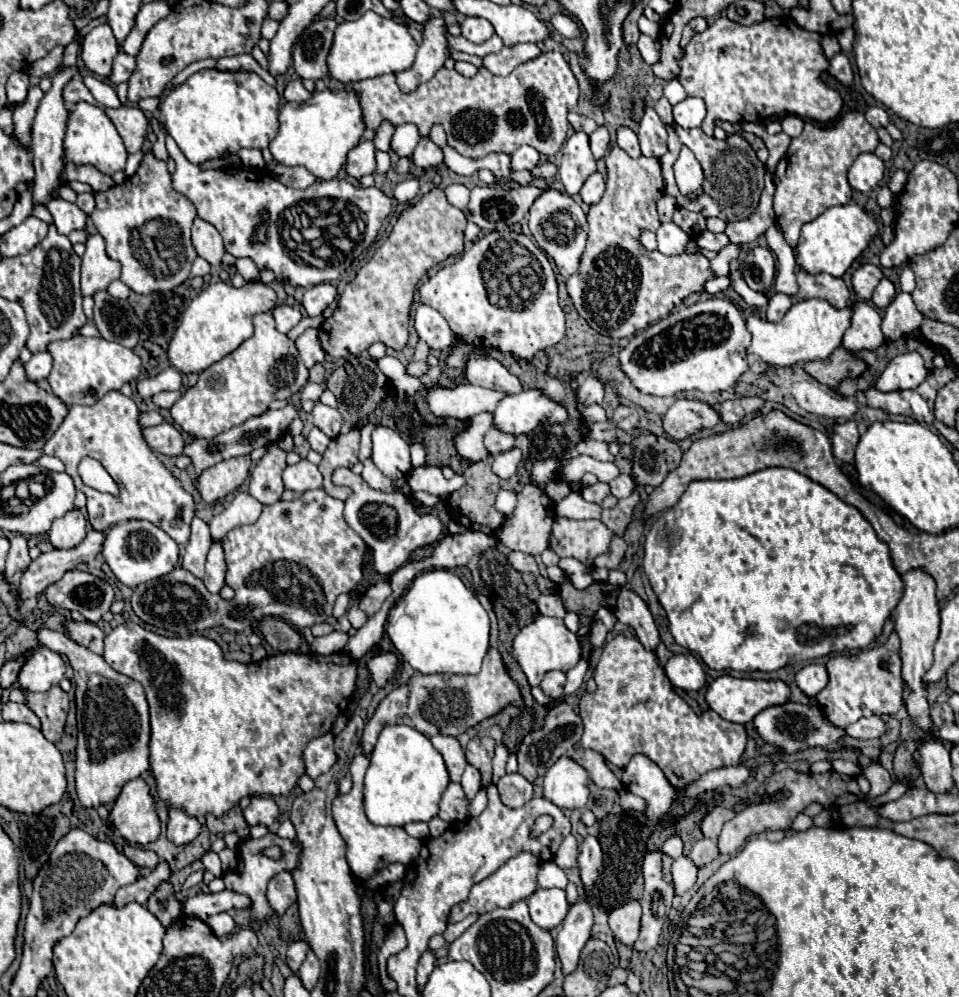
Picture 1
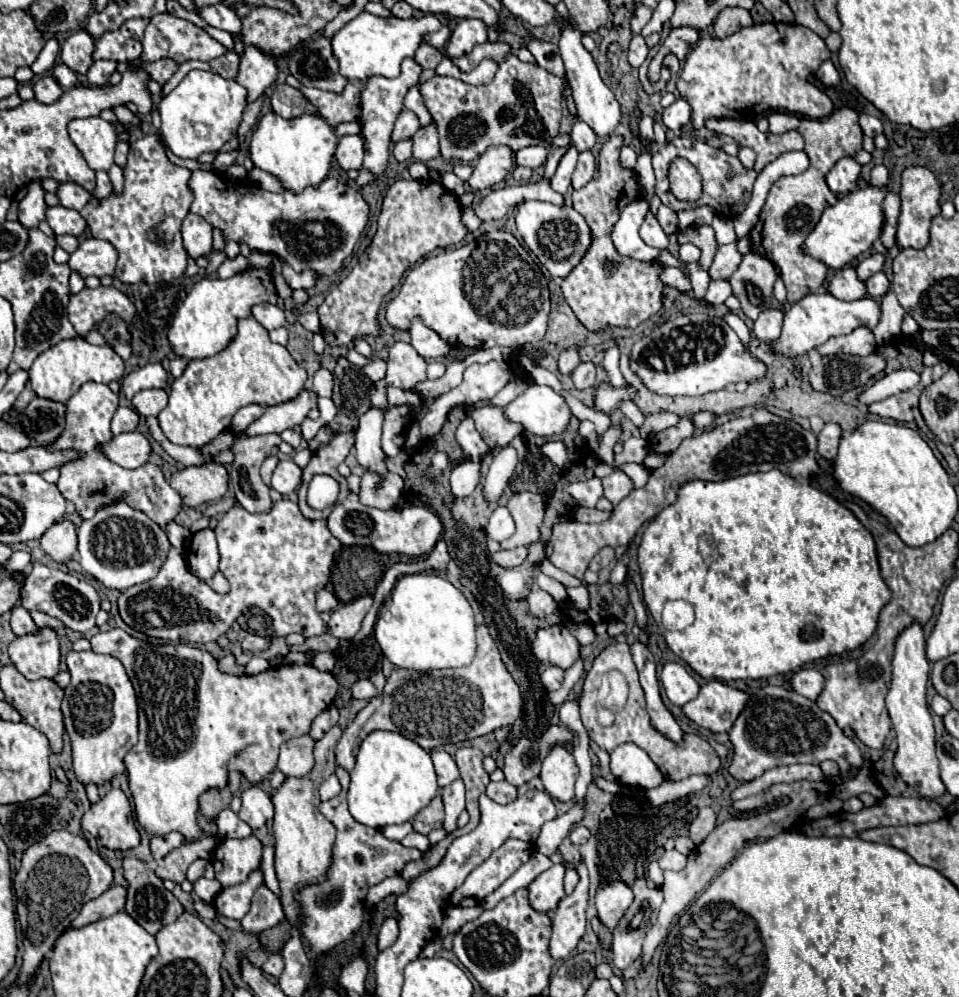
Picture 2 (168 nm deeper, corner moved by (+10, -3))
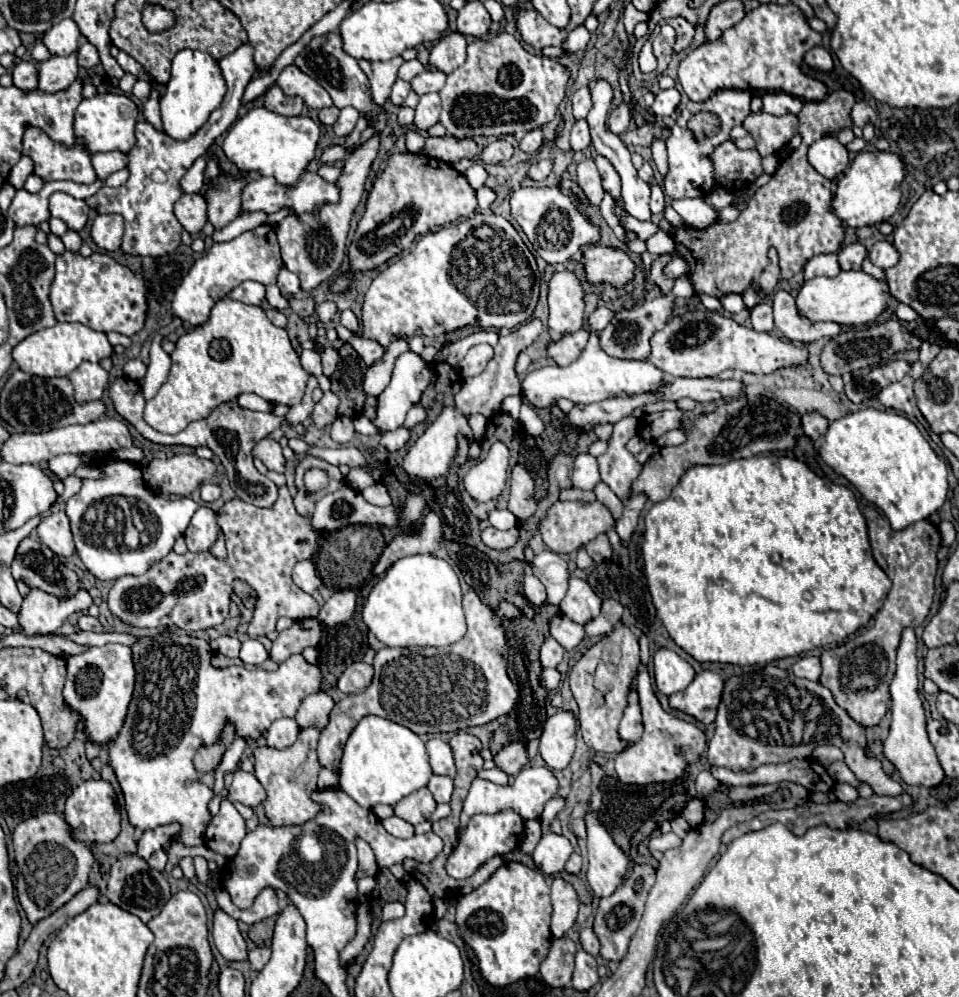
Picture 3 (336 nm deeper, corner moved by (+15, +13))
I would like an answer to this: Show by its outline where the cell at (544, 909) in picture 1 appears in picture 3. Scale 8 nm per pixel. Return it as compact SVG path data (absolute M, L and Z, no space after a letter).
M549 832L537 844L533 852L533 862L545 876L553 876L563 870L571 852L573 852L573 846L565 836Z

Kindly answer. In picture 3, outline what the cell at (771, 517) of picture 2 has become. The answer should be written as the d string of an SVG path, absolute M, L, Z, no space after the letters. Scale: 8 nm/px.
M775 454L731 460L723 466L691 466L681 476L671 496L663 502L653 504L653 508L647 512L641 554L643 554L643 572L647 578L647 588L653 596L657 616L661 618L663 626L667 628L675 644L681 646L697 662L727 662L737 666L753 666L753 664L767 664L777 658L797 656L801 652L809 652L825 644L833 644L857 632L861 626L865 626L877 614L891 588L891 580L873 560L867 538L867 524L857 506L855 494L845 486L837 486L819 478L807 464L795 458L775 456Z

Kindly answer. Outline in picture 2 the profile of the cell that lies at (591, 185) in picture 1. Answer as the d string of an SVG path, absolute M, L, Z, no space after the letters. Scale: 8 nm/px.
M590 150L580 152L578 164L576 164L576 170L574 170L574 176L572 176L572 188L580 190L584 184L588 184L592 180L592 176L594 176L594 170L596 170L594 154Z

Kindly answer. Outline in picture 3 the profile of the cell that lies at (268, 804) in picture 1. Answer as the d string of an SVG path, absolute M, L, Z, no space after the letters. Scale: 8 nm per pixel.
M237 770L233 774L233 784L229 786L229 800L231 802L241 802L245 806L255 808L265 798L267 798L265 788L255 778L255 774L249 774L249 772L243 772L243 770Z

